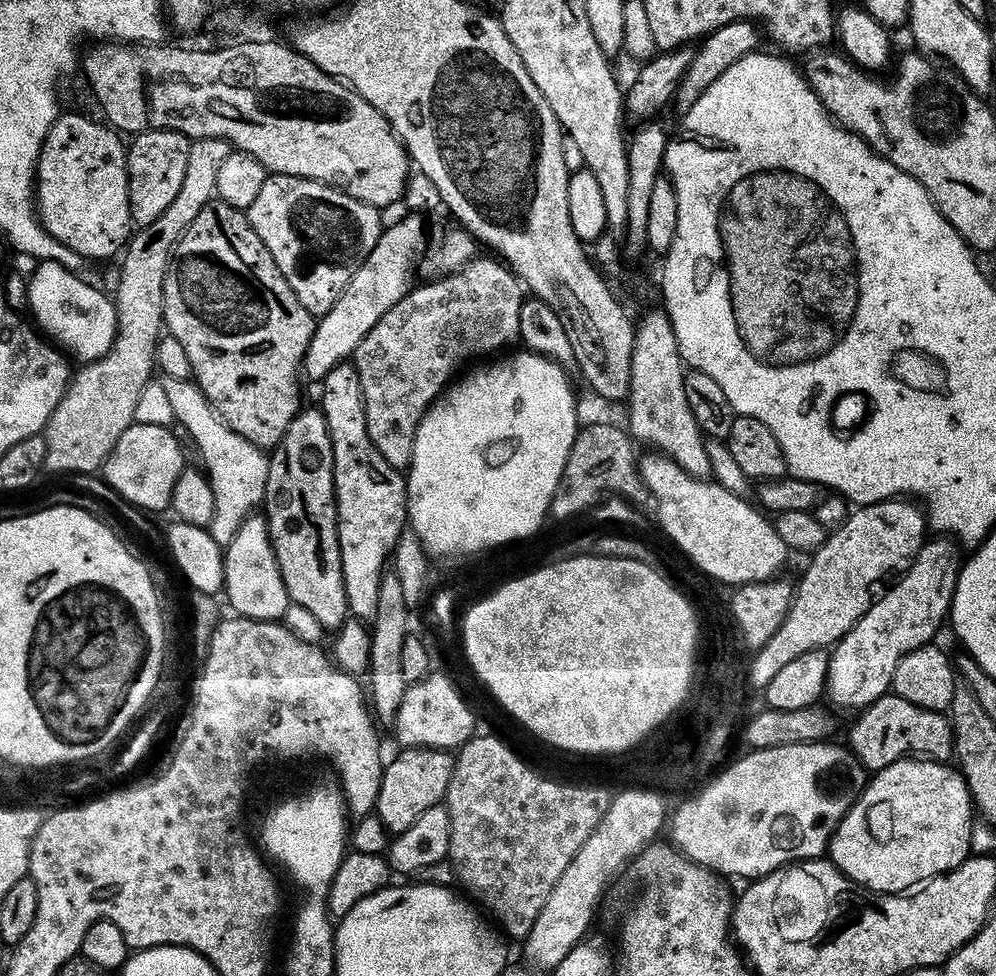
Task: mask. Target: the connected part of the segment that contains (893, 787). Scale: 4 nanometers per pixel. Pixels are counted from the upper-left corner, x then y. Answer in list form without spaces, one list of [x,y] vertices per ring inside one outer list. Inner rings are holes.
[[[905,758],[873,776],[828,841],[827,859],[846,879],[869,892],[904,894],[968,859],[974,803],[963,772],[948,762]]]

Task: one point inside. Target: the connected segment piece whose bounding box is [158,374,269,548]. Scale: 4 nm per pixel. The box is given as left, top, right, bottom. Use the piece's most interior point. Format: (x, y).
(237, 471)

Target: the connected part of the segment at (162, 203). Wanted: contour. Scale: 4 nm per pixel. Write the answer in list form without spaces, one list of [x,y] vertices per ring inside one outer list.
[[[150,128],[146,132],[135,133],[131,140],[126,148],[128,201],[133,225],[143,226],[154,222],[154,218],[158,218],[158,214],[162,214],[166,210],[166,206],[170,206],[170,202],[174,202],[174,198],[178,195],[178,190],[182,186],[182,178],[186,175],[186,157],[190,154],[190,140],[181,132],[175,132],[169,128]]]

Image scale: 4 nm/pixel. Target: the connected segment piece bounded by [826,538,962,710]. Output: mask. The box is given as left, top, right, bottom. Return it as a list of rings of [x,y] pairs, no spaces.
[[[932,539],[921,548],[908,571],[895,581],[897,584],[881,600],[873,599],[866,614],[831,649],[826,696],[838,707],[863,710],[879,696],[889,695],[898,662],[915,648],[929,643],[940,623],[945,623],[960,577],[962,555],[955,539]]]

